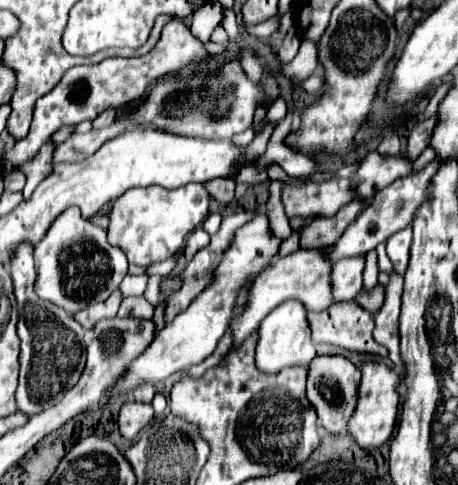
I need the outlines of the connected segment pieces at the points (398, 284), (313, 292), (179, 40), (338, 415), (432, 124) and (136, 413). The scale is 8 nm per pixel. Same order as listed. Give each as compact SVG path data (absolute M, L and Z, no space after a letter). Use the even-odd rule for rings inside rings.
M396 272L390 276L386 286L386 298L378 314L374 316L374 336L376 340L388 348L388 358L398 365L404 374L404 363L398 348L398 316L400 316L400 298L403 293L404 278Z
M324 248L296 250L296 252L288 254L286 258L278 258L268 270L264 270L250 288L250 298L248 298L246 310L232 322L234 346L244 342L244 338L248 338L248 334L256 332L262 318L286 300L300 300L308 312L328 310L330 304L334 304L334 298L332 298L332 266L334 264L328 256L330 256L330 252L324 252Z
M174 18L168 24L164 24L158 44L144 56L106 58L100 64L92 64L92 66L72 66L70 70L64 72L60 84L36 102L30 132L24 140L18 140L14 146L18 164L28 162L32 156L36 156L40 146L46 144L60 126L94 120L108 106L124 108L126 104L140 100L154 78L164 76L168 72L176 72L188 64L200 64L204 62L204 58L206 58L206 50L202 48L202 42L190 34L188 26L184 26L182 20Z
M316 356L308 366L306 396L314 406L322 426L332 434L346 434L352 406L356 406L356 382L360 382L360 370L344 356Z
M430 116L430 118L420 118L420 122L416 122L416 126L412 128L410 132L410 138L408 138L408 158L416 160L424 148L428 146L432 134L434 134L434 128L438 126L440 122L440 116Z
M128 400L118 414L118 428L120 434L126 440L134 440L136 434L152 420L154 416L154 408L152 404L140 404L136 400Z

